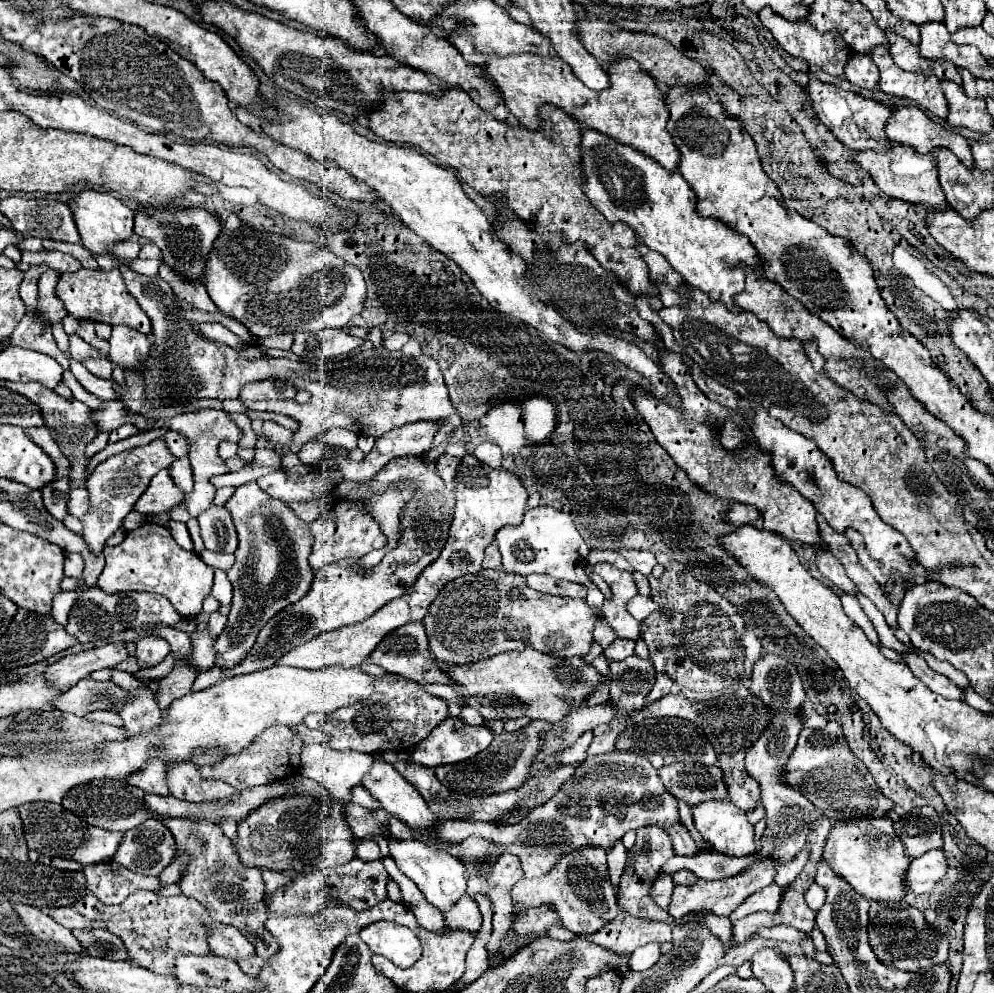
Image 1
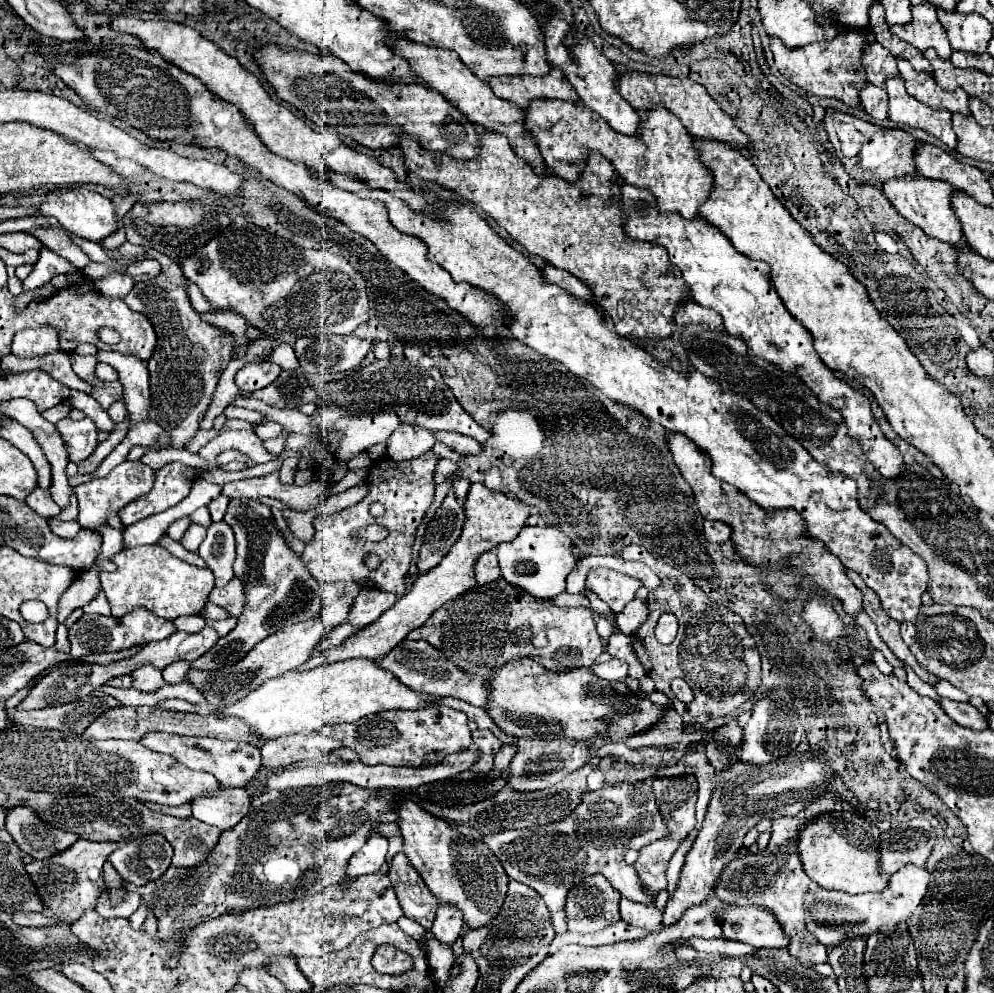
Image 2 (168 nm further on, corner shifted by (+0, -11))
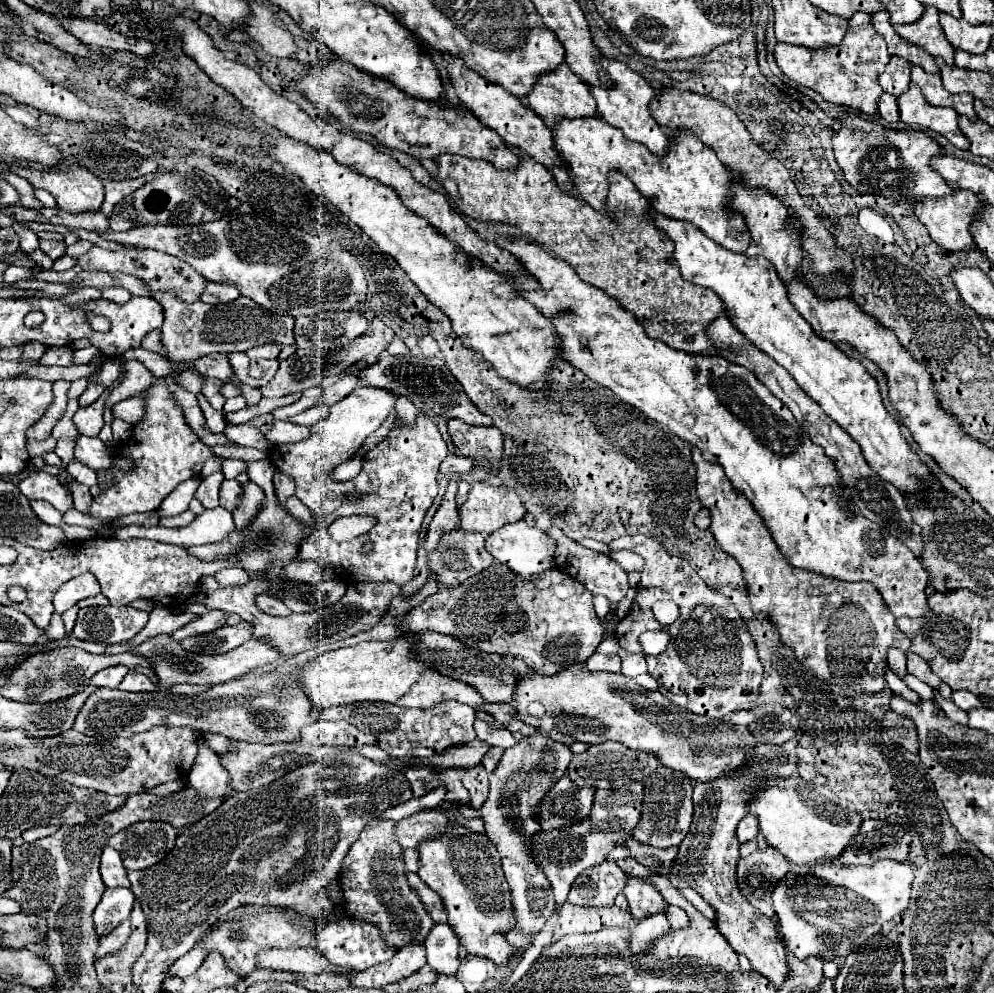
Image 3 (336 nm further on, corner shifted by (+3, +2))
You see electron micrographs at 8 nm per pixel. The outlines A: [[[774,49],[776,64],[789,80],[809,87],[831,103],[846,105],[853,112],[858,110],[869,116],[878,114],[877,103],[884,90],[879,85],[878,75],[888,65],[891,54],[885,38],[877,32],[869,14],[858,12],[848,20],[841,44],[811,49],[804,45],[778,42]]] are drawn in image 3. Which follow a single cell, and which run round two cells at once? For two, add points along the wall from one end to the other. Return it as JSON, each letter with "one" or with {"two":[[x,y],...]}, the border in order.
{"A":"one"}

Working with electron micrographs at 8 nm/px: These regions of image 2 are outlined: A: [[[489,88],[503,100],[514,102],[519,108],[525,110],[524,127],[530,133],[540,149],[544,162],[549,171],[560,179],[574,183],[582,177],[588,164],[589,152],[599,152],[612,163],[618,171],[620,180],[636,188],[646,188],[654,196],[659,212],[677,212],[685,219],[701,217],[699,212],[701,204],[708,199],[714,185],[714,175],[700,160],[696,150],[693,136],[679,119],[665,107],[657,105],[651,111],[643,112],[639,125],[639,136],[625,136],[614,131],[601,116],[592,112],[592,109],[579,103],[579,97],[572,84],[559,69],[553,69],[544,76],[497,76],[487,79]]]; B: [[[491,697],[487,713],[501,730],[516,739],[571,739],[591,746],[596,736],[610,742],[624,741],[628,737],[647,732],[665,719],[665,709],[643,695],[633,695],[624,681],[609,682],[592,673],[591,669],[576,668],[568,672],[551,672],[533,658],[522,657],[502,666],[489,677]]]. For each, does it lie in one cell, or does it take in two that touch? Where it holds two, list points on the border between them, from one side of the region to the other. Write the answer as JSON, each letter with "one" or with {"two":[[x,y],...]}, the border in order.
{"A":{"two":[[578,103],[555,98],[537,98],[528,104],[527,110]]},"B":"one"}

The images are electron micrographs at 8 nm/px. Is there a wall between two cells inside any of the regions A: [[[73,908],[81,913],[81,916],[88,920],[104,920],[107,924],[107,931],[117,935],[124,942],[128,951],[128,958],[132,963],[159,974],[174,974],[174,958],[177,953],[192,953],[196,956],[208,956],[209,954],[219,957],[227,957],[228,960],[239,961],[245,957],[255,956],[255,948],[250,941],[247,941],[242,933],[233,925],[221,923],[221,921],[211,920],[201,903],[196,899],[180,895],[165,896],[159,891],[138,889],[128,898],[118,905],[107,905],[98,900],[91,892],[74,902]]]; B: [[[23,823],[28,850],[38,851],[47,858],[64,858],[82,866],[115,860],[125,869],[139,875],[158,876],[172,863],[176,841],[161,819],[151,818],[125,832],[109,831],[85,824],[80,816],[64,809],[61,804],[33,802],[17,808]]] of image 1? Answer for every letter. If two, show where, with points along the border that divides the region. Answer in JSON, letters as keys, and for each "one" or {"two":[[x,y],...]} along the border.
{"A":{"two":[[211,921],[205,925],[206,942],[211,953]]},"B":{"two":[[123,832],[118,848],[110,857],[102,861]]}}

